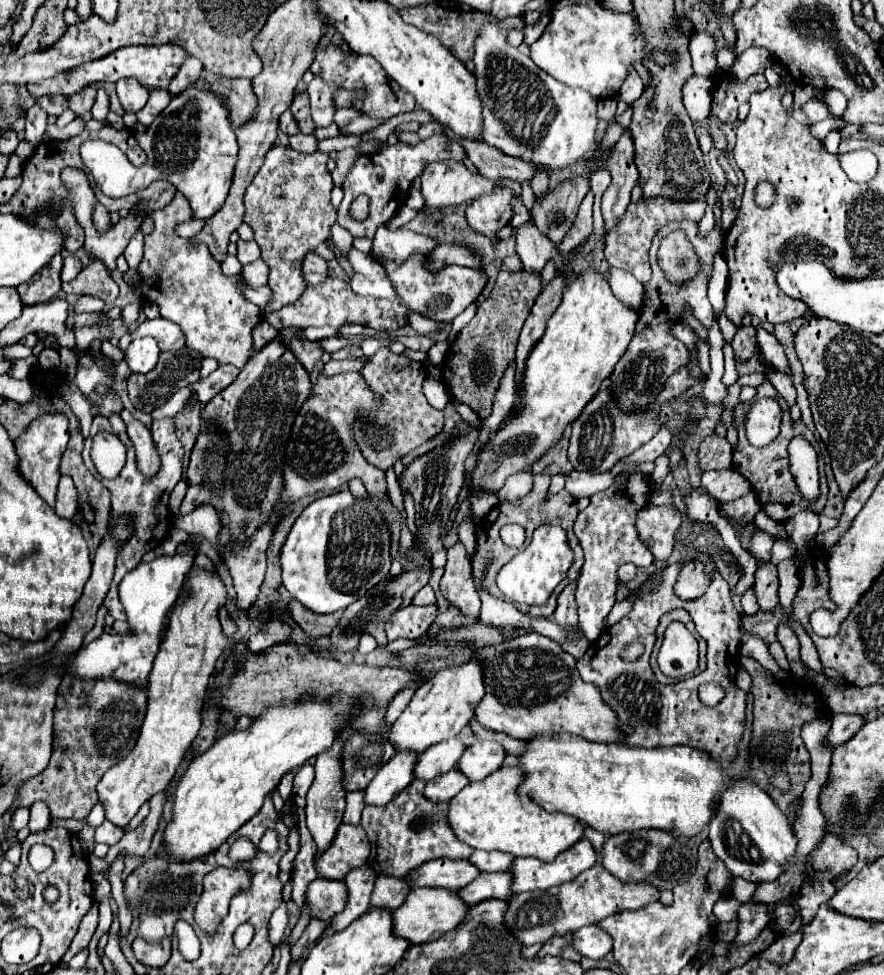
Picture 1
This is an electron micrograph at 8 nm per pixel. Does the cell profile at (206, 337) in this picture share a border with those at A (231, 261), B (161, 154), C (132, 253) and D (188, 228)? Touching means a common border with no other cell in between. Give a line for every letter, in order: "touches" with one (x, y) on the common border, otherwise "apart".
A: touches (226, 275)
B: touches (186, 201)
C: touches (143, 251)
D: touches (177, 233)

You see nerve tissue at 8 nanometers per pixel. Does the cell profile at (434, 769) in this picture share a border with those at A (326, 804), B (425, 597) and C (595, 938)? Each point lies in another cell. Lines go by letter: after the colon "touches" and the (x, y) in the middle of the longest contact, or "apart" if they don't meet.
A: apart
B: apart
C: apart

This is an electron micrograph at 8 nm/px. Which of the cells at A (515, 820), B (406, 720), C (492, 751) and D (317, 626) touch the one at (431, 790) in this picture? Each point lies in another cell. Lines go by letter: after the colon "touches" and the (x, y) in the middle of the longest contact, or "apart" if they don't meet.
A: touches (459, 791)
B: apart
C: touches (463, 773)
D: apart

